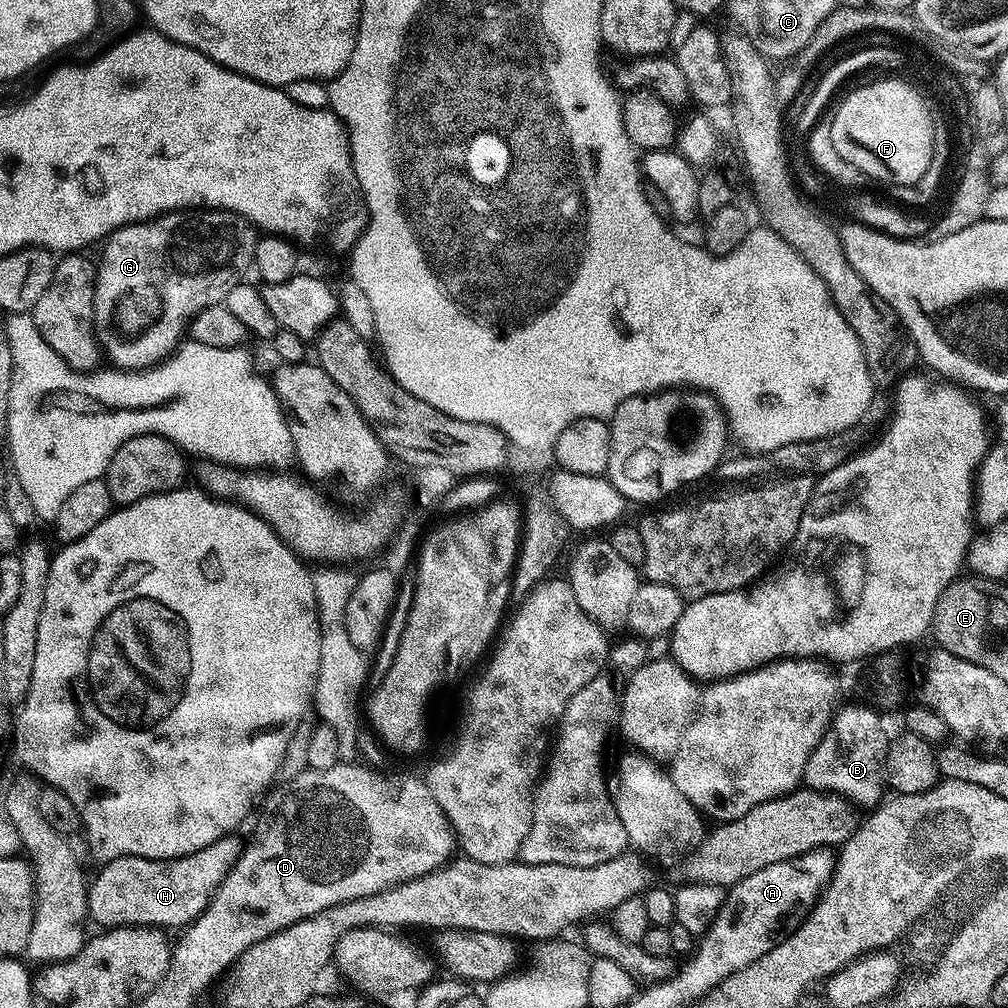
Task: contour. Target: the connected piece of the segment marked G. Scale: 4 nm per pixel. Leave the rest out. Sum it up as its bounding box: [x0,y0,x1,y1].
[94,208,257,370]

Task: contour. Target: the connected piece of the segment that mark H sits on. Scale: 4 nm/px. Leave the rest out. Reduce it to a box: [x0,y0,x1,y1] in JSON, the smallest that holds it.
[88,835,242,930]

